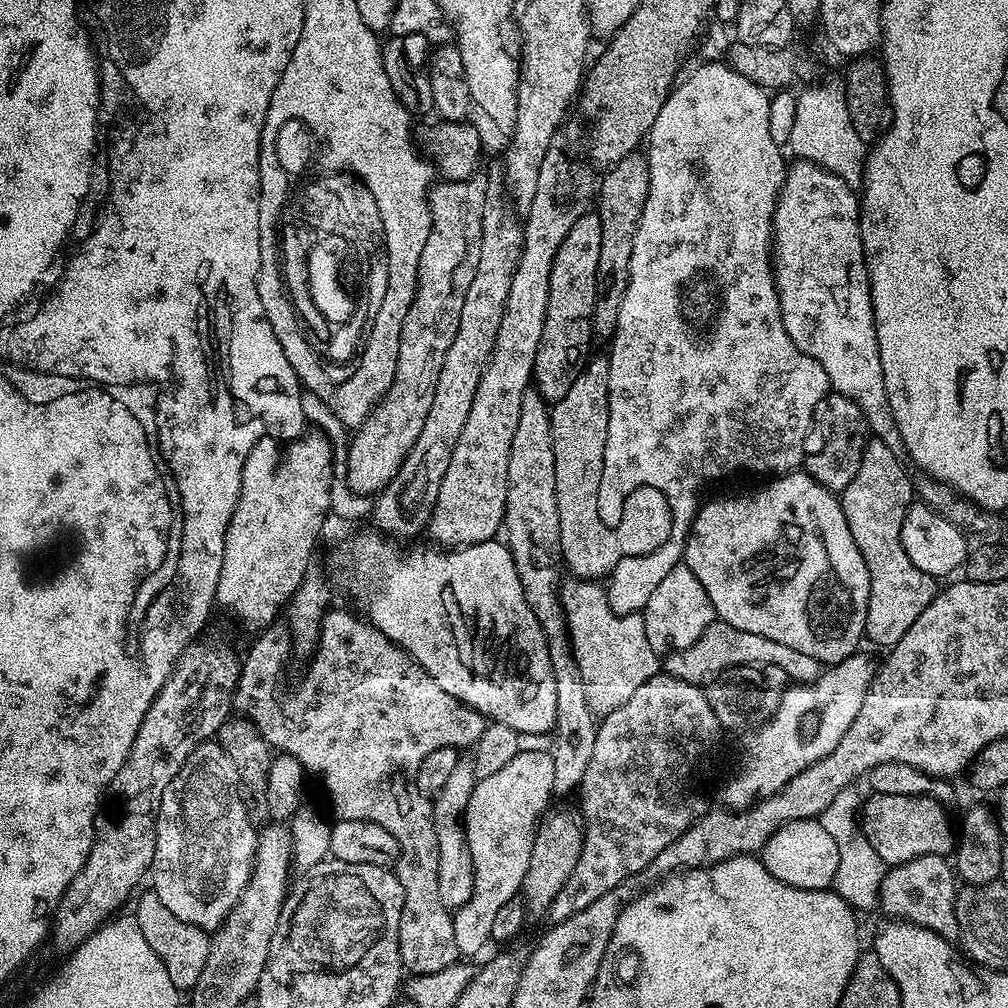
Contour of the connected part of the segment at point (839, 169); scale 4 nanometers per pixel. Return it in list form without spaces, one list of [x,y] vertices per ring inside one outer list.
[[[839,79],[815,84],[796,96],[794,130],[790,130],[787,147],[792,148],[793,157],[822,166],[849,186],[859,185],[864,179],[866,141],[858,138],[858,130],[854,130],[854,122],[850,122],[844,85]]]

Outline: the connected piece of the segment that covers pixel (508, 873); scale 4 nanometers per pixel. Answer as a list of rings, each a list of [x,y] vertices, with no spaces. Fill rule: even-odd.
[[[551,751],[520,752],[510,758],[502,770],[490,774],[490,778],[477,779],[464,815],[470,858],[474,862],[474,890],[470,902],[455,909],[452,918],[454,942],[458,942],[461,957],[468,958],[490,944],[494,913],[505,902],[517,899],[523,889],[536,826],[549,811],[548,799],[553,796],[554,758]]]

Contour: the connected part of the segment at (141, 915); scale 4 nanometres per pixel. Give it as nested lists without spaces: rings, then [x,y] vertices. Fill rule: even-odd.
[[[148,890],[136,904],[134,915],[138,926],[142,926],[142,938],[150,942],[150,950],[158,954],[158,958],[166,966],[166,974],[170,974],[170,982],[182,994],[187,993],[198,982],[203,968],[206,967],[206,954],[210,943],[209,933],[190,922],[178,918],[156,897],[156,893]]]

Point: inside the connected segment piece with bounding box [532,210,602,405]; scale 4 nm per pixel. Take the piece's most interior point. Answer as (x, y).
(567, 337)

